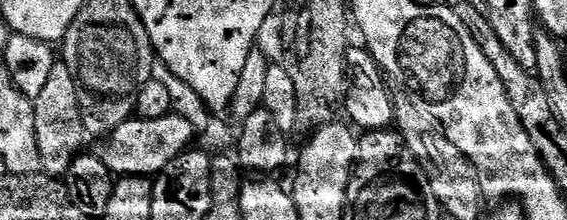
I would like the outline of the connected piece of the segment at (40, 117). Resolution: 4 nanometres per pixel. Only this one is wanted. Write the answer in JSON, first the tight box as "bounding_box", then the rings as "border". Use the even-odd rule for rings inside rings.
{"bounding_box":[33,60,85,179],"border":[[[61,60],[56,61],[49,81],[41,96],[33,99],[35,103],[35,127],[37,144],[41,148],[42,173],[50,178],[62,179],[69,172],[73,160],[84,149],[85,131],[81,120],[82,108],[79,106],[79,89],[73,80],[73,72]],[[83,146],[83,147],[82,147]]]}

